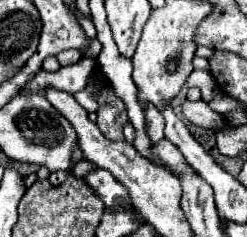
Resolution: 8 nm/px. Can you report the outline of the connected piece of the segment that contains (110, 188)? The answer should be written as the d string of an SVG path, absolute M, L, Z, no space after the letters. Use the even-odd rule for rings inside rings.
M97 169L93 173L89 173L85 177L85 181L97 191L97 195L103 199L105 207L107 209L113 209L115 207L115 199L125 199L129 205L131 205L131 199L129 199L129 193L125 191L125 187L121 187L121 183L117 183L117 179L113 179L113 175L105 169Z

